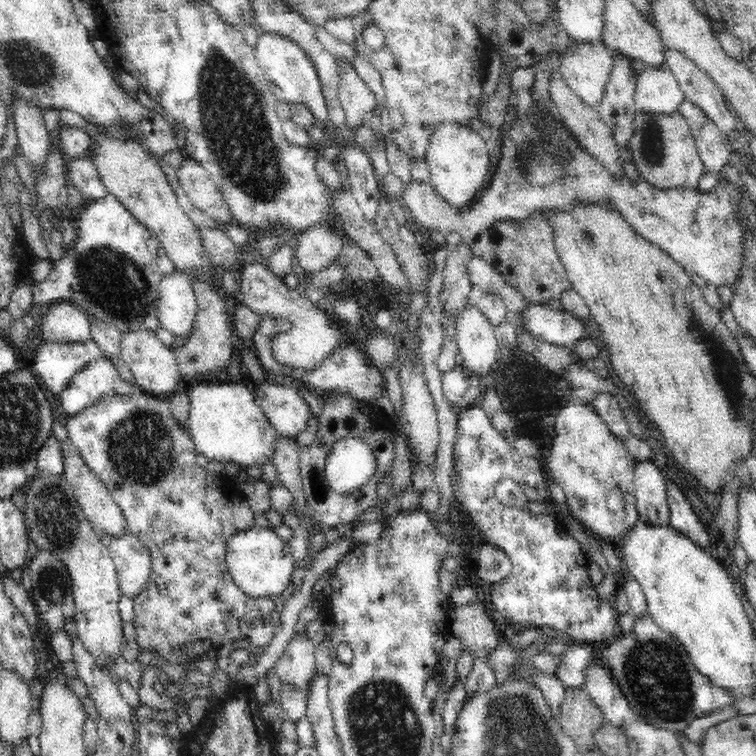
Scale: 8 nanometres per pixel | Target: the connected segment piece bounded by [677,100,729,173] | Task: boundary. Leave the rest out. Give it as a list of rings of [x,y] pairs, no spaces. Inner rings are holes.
[[[688,100],[682,101],[677,111],[688,123],[706,169],[716,173],[724,168],[729,163],[728,151],[721,141],[718,127],[699,106]]]

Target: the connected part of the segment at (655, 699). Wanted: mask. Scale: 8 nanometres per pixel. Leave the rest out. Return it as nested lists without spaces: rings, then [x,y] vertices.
[[[650,616],[636,618],[632,630],[622,632],[600,649],[572,646],[568,654],[561,656],[561,669],[556,677],[566,690],[588,692],[588,670],[594,666],[609,673],[632,711],[643,722],[660,729],[684,731],[694,720],[725,708],[734,700],[701,676],[678,640],[662,630]]]

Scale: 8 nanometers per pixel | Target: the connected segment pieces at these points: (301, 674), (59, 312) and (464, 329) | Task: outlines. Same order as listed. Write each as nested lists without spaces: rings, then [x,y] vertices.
[[[306,634],[294,636],[274,668],[283,686],[296,688],[307,700],[317,675],[314,652],[315,646]]]
[[[70,303],[52,304],[42,320],[41,340],[86,342],[93,340],[92,316]]]
[[[468,299],[455,320],[455,341],[465,366],[479,377],[484,377],[494,368],[499,354],[494,326],[479,304]]]

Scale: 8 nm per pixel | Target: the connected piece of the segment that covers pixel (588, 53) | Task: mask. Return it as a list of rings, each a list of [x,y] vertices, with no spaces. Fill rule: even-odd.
[[[576,42],[575,47],[567,52],[562,60],[557,60],[560,72],[567,78],[569,87],[584,101],[584,104],[598,110],[606,94],[606,89],[615,69],[616,54],[602,43],[584,45]]]

